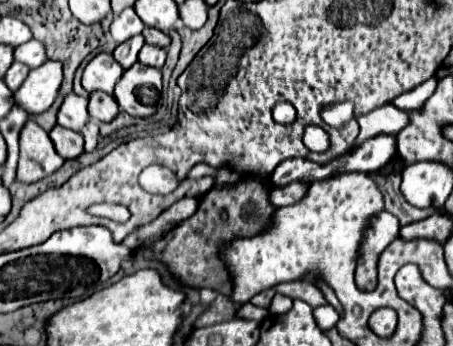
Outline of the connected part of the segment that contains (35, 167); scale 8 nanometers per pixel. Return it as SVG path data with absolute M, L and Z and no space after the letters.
M28 120L20 132L20 162L18 162L18 180L32 184L64 164L64 158L58 156L54 144L46 130L42 130L34 120Z

